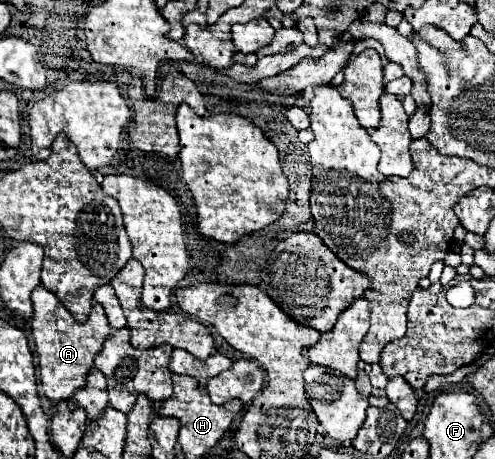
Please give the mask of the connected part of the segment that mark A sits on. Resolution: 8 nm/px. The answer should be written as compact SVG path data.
M38 286L32 292L32 306L34 306L32 336L34 336L44 394L52 402L70 400L76 390L86 386L86 374L94 364L94 356L102 350L102 344L112 334L112 328L108 326L102 306L96 304L92 306L88 322L84 324L76 322L74 316L60 304L60 300L44 286Z

